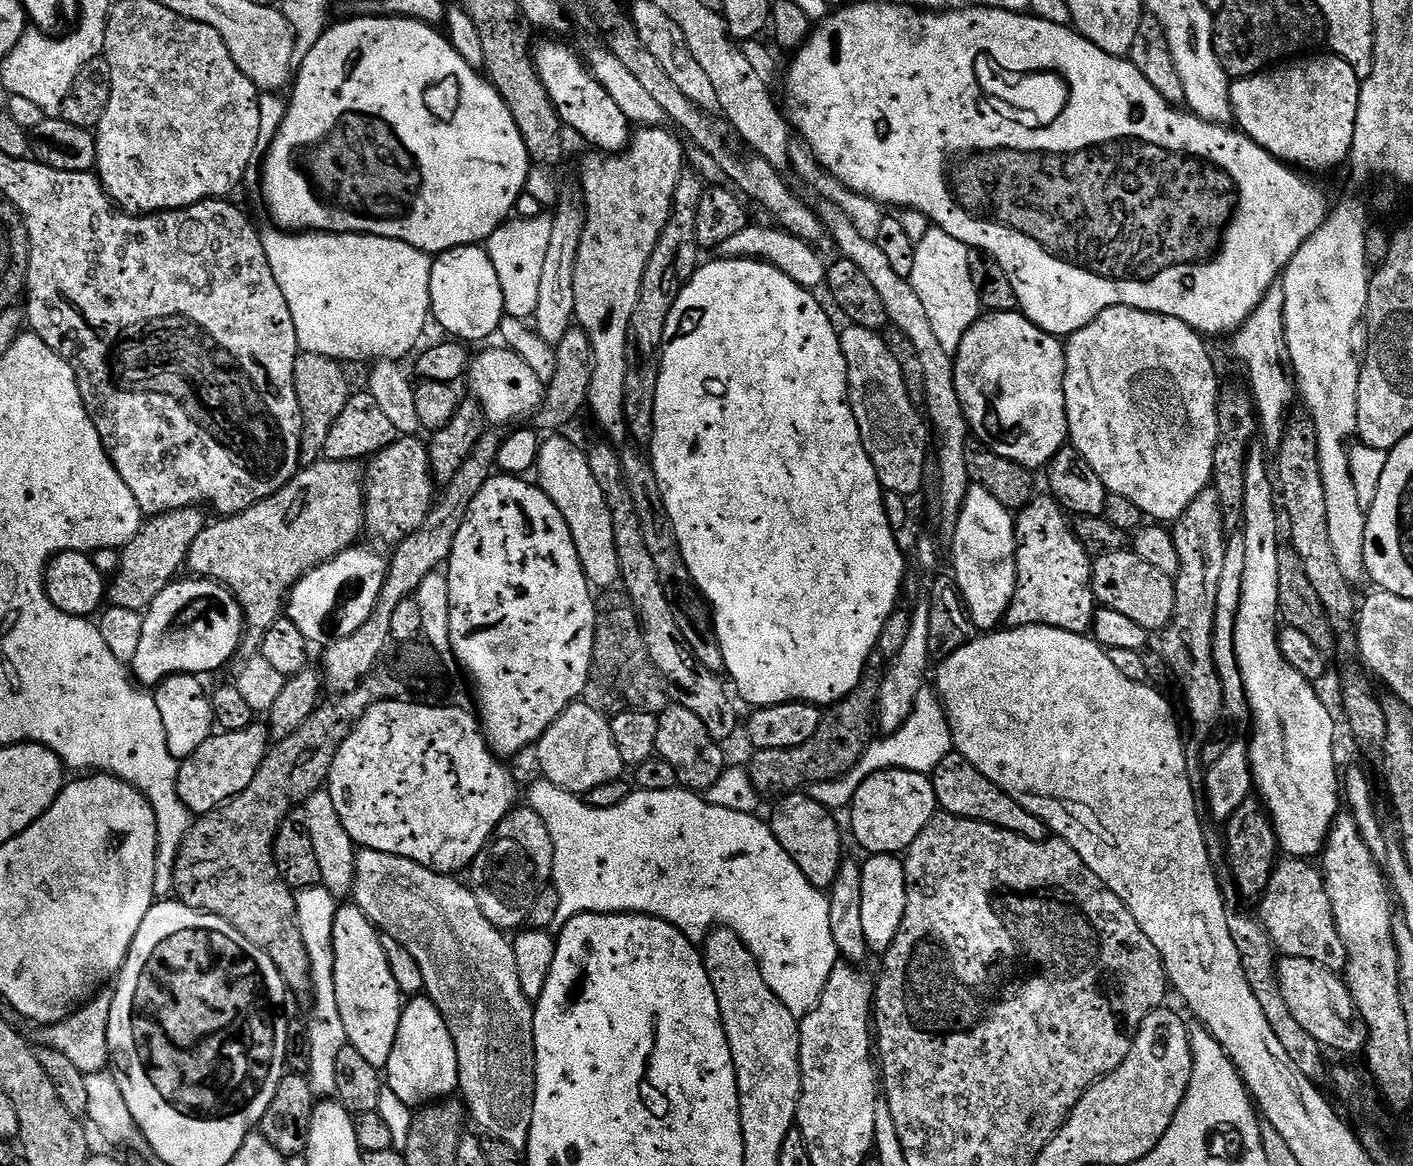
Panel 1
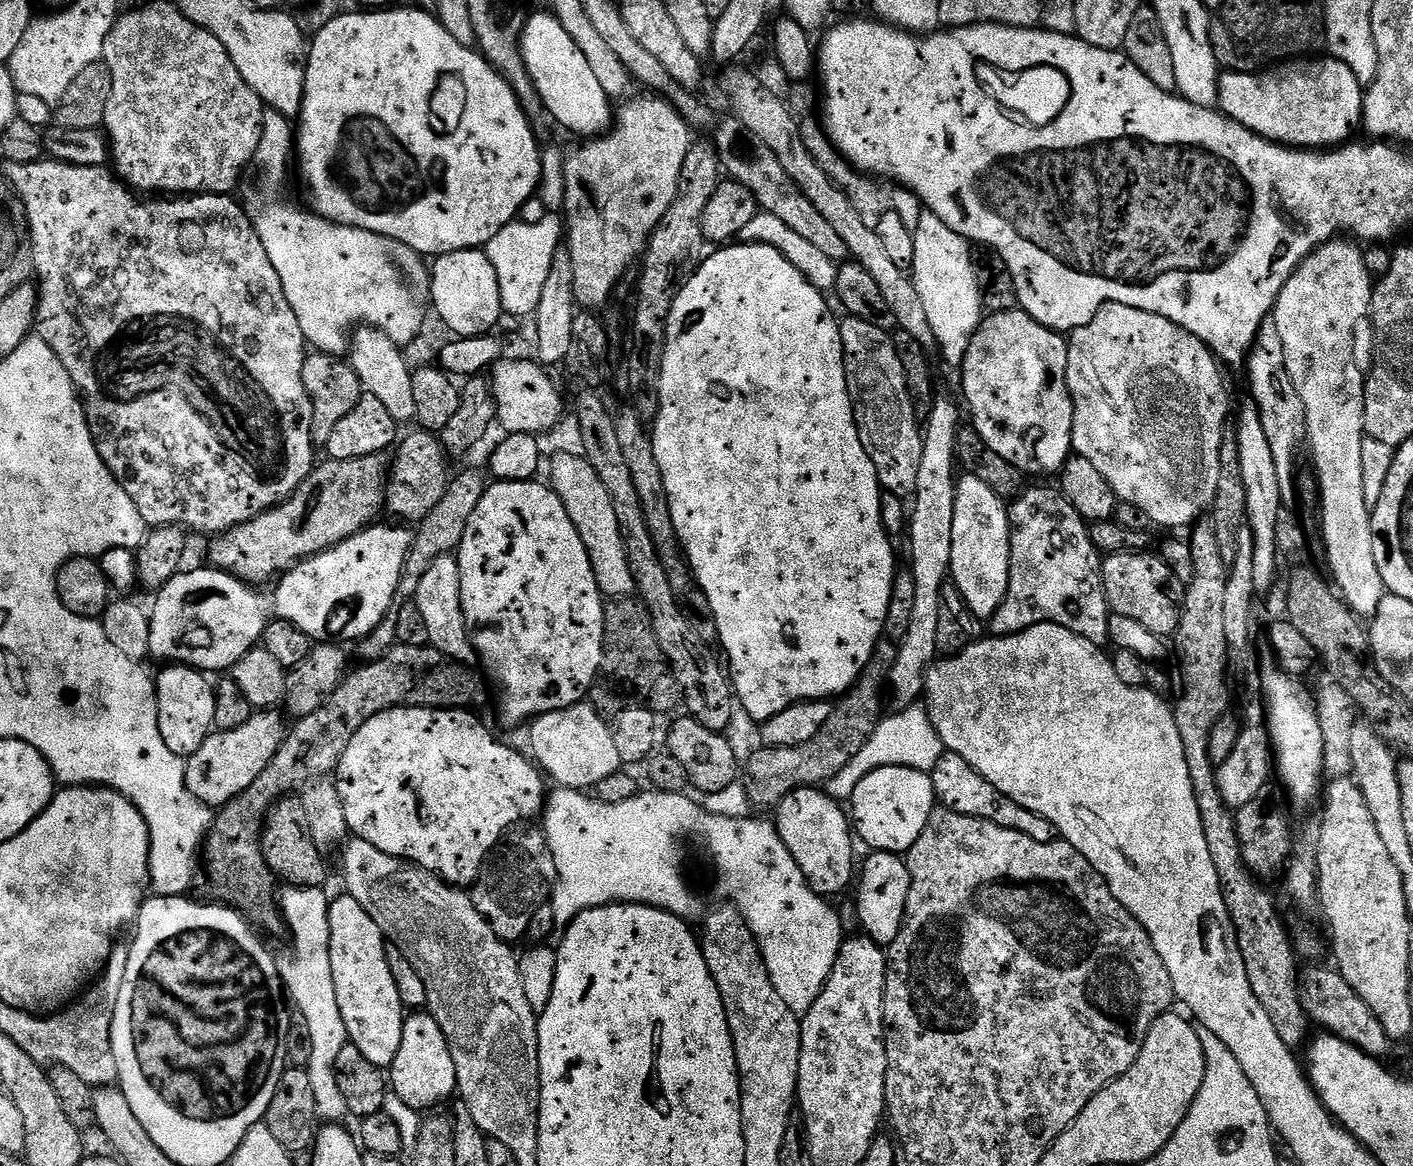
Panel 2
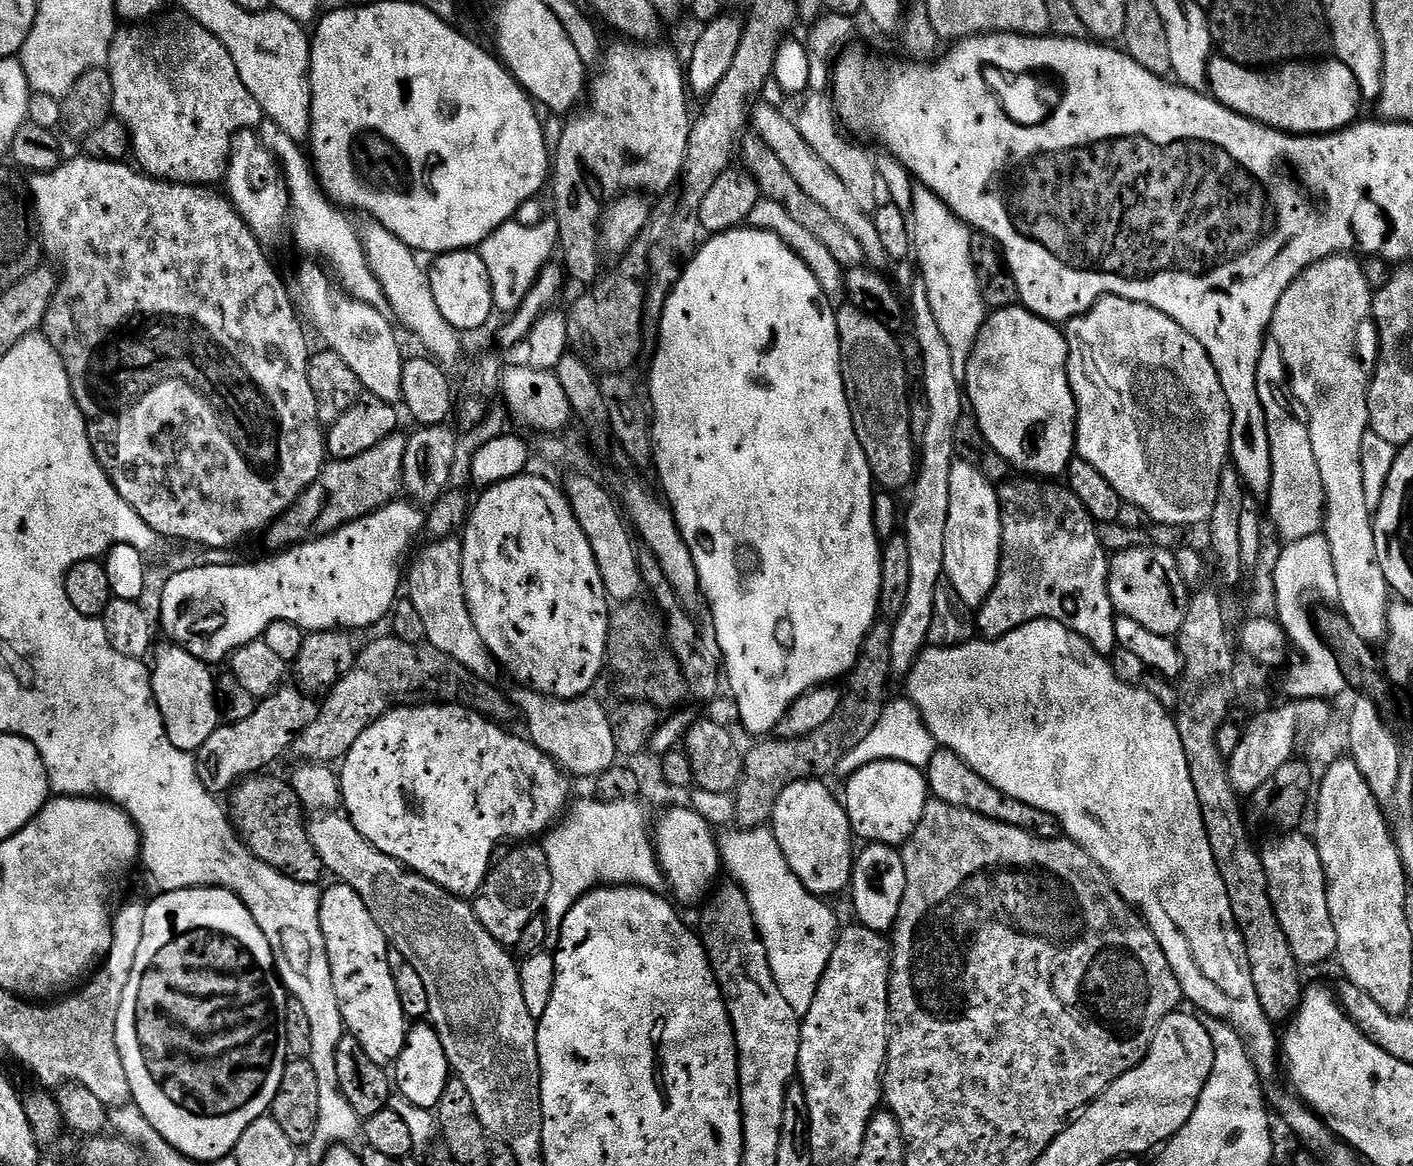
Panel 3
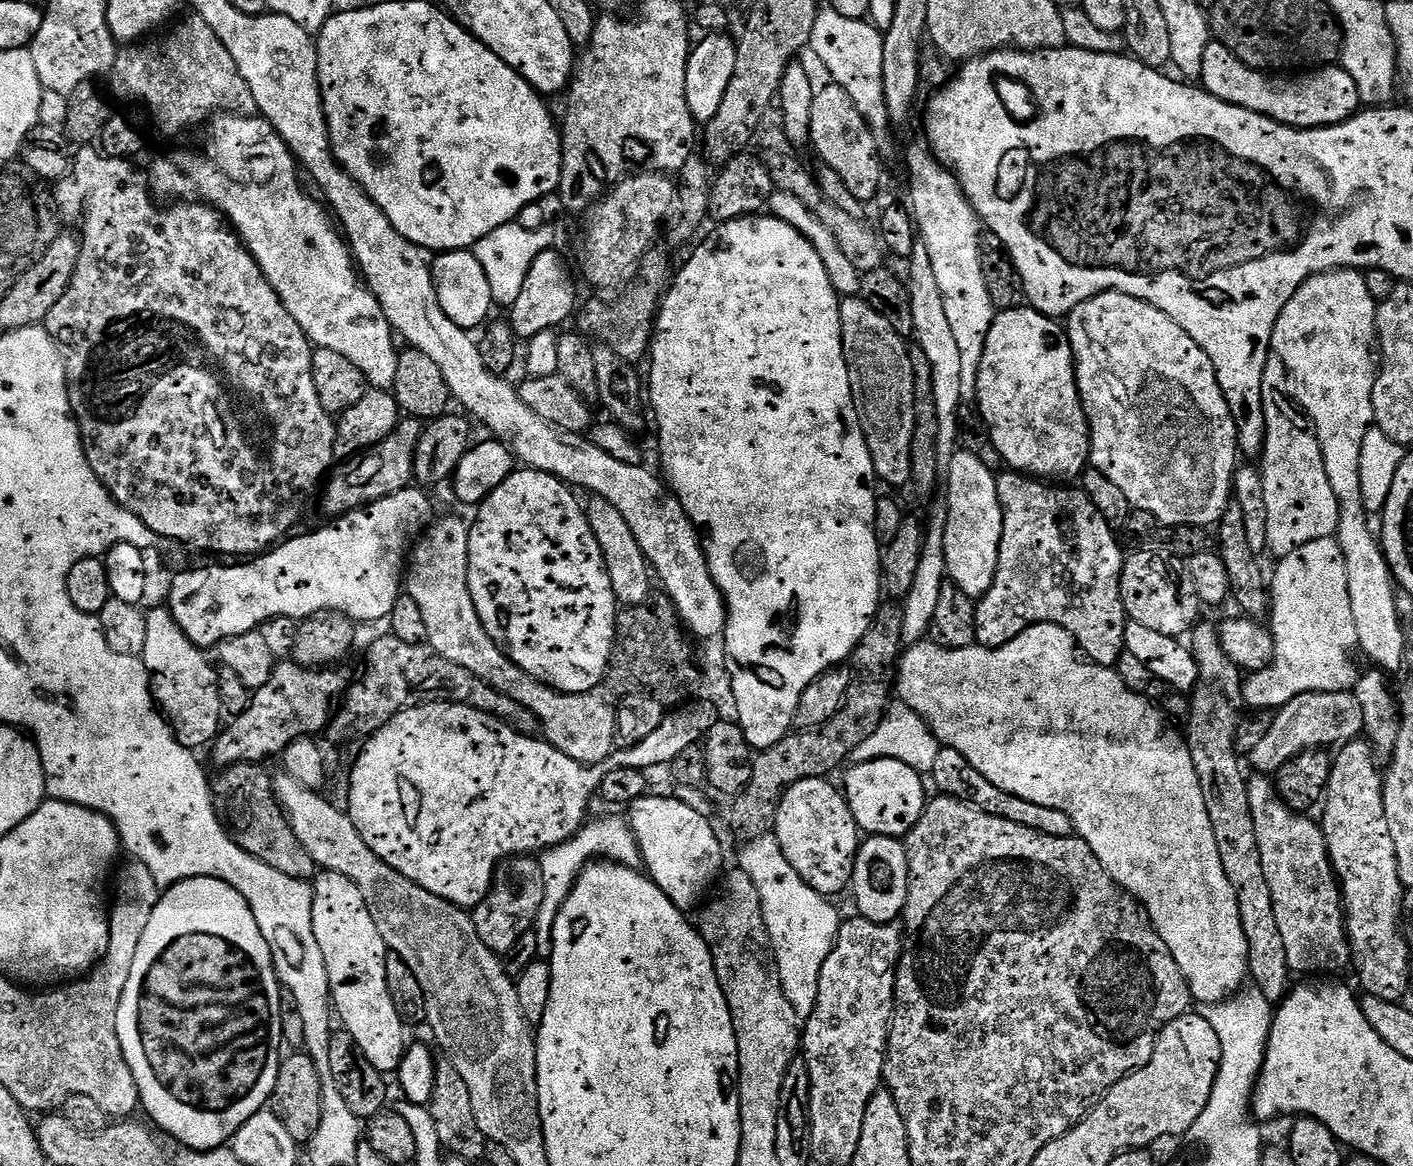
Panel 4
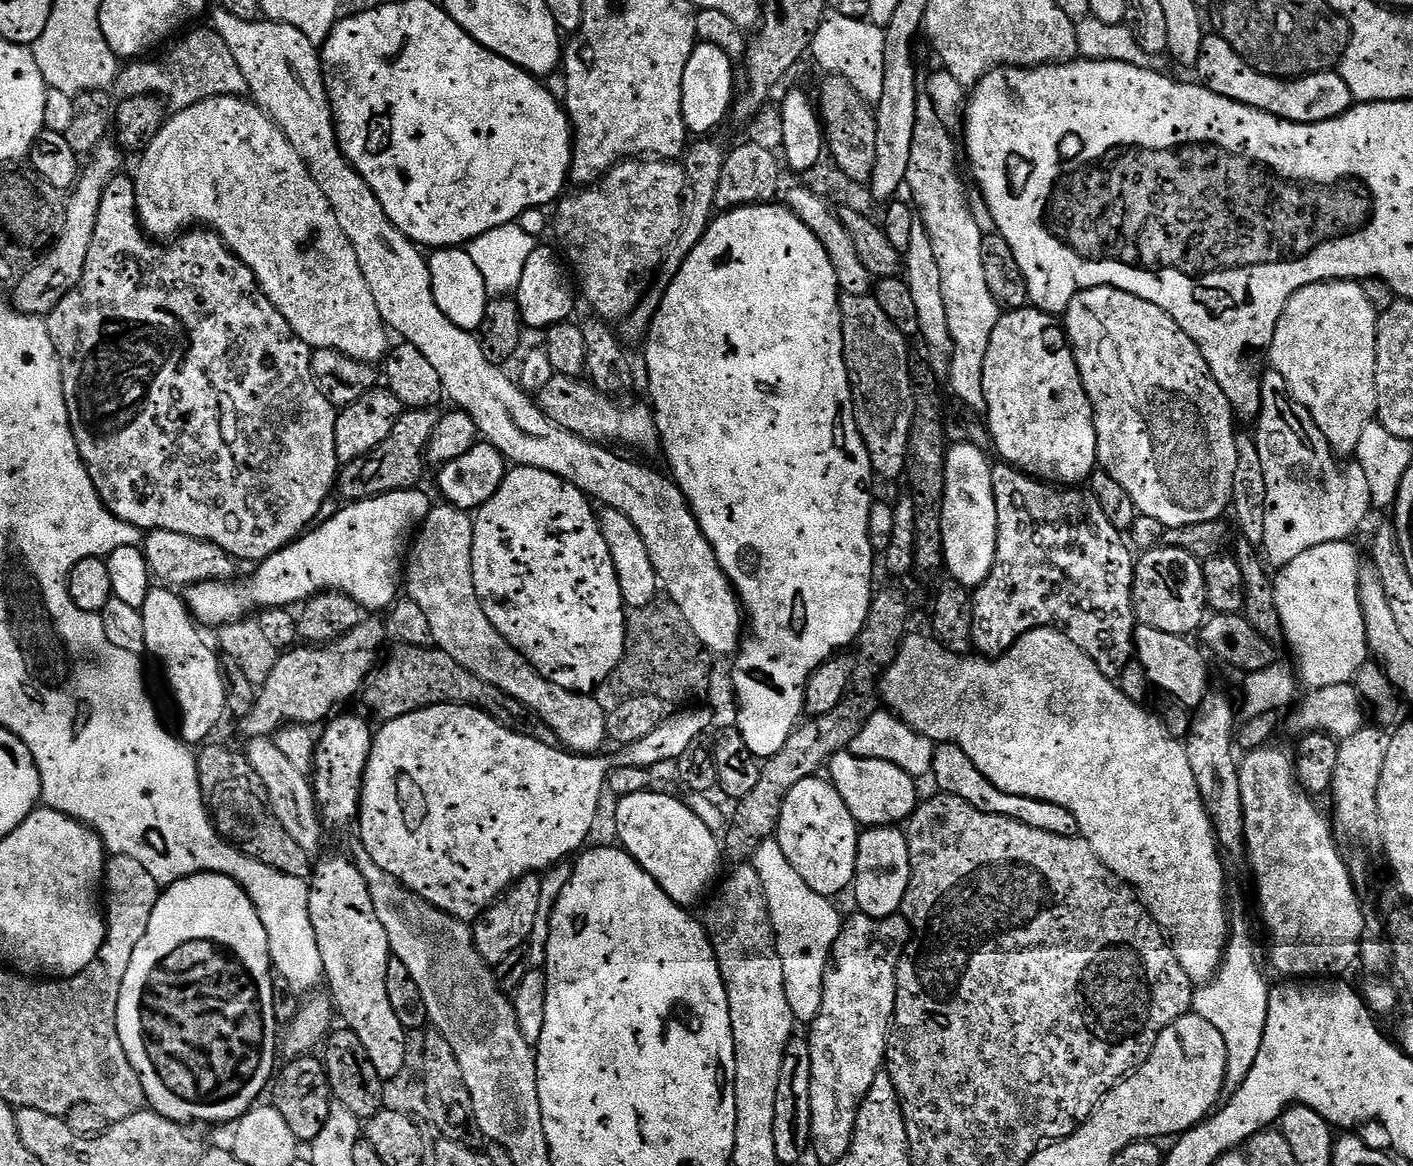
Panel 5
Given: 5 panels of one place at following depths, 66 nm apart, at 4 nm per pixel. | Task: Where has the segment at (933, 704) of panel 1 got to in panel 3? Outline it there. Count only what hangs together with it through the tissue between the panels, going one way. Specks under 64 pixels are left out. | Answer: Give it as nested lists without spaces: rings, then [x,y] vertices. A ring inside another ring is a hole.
[[[907,698],[893,699],[884,708],[882,718],[878,718],[878,726],[874,726],[874,730],[870,730],[870,734],[866,734],[866,738],[862,738],[862,742],[858,742],[858,746],[854,746],[854,750],[850,750],[846,758],[842,758],[838,772],[842,777],[849,778],[876,760],[897,760],[924,770],[937,750],[938,745],[932,731],[924,725],[920,711],[912,705],[912,701]]]

